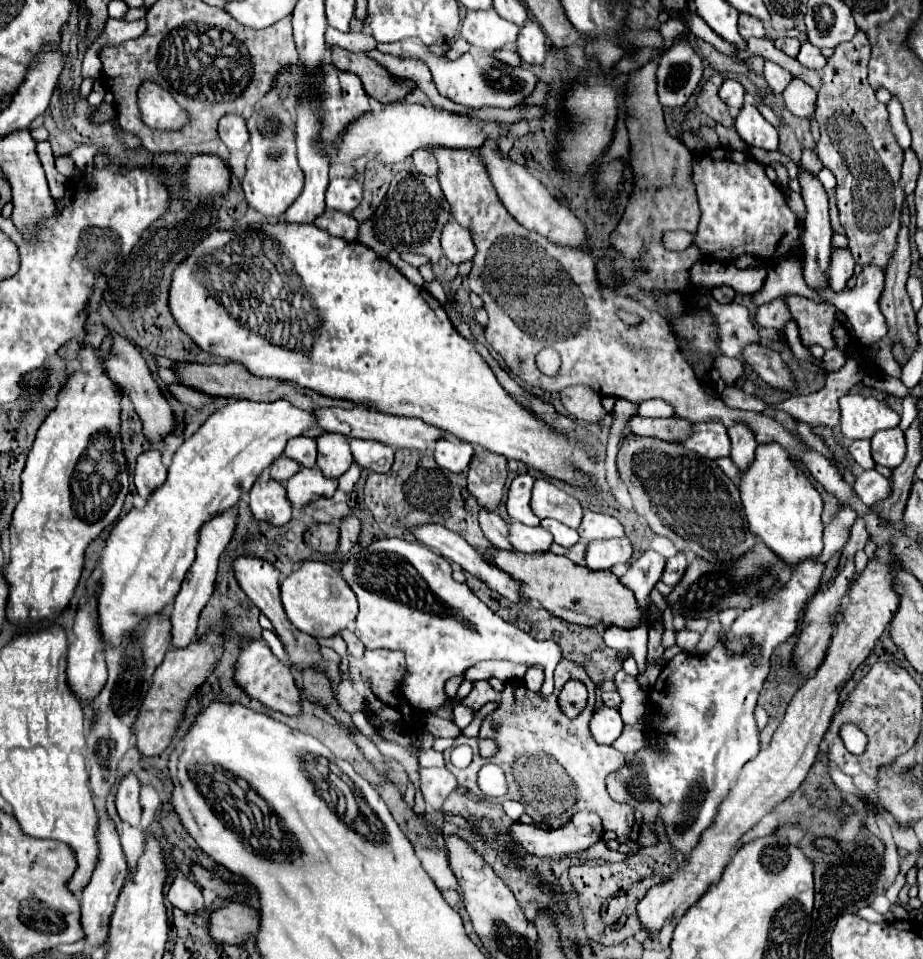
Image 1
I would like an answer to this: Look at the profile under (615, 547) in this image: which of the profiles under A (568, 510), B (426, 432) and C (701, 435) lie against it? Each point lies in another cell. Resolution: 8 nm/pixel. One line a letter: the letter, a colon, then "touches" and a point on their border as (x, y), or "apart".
A: apart
B: apart
C: apart

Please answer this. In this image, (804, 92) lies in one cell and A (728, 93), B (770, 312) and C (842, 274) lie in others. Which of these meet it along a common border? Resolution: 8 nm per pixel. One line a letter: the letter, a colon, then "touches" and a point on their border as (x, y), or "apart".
A: apart
B: apart
C: apart

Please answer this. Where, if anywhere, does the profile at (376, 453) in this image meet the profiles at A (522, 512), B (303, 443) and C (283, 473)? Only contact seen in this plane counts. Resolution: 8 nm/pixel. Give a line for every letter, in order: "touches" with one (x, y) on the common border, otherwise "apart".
A: apart
B: apart
C: apart

